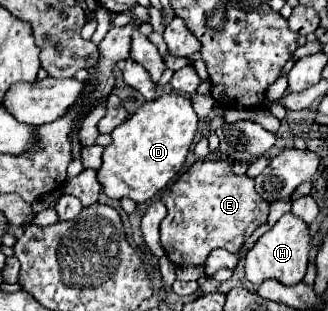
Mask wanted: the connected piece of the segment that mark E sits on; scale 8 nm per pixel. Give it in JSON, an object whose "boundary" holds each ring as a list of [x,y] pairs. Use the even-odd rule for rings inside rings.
{"boundary":[[[197,161],[163,193],[167,217],[161,221],[161,245],[177,267],[203,265],[209,251],[223,247],[237,253],[251,233],[267,221],[269,203],[255,191],[255,181],[233,175],[227,161]]]}

